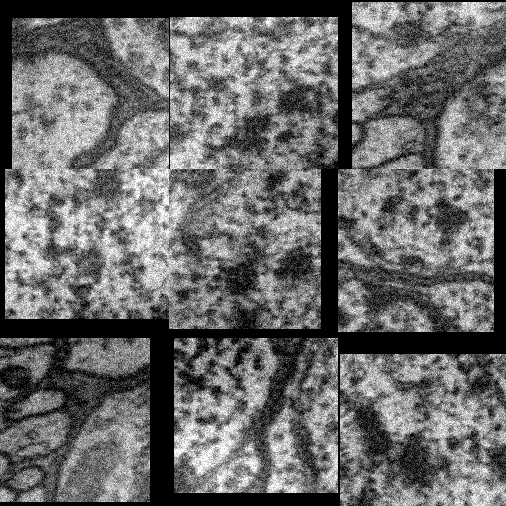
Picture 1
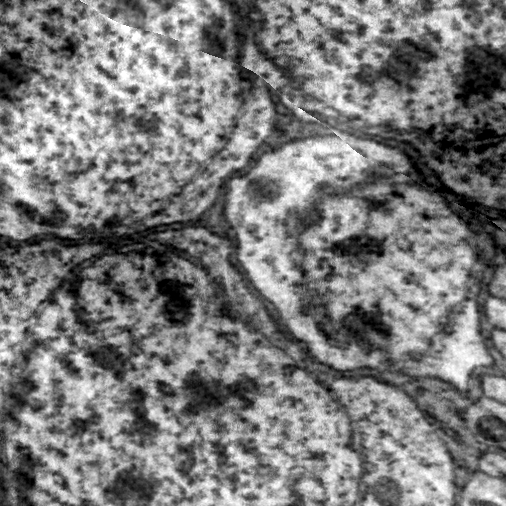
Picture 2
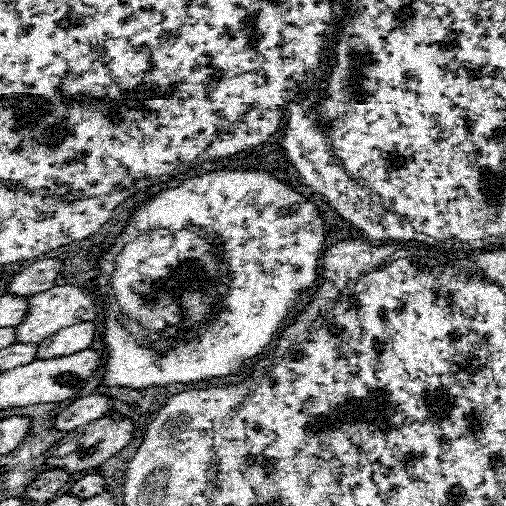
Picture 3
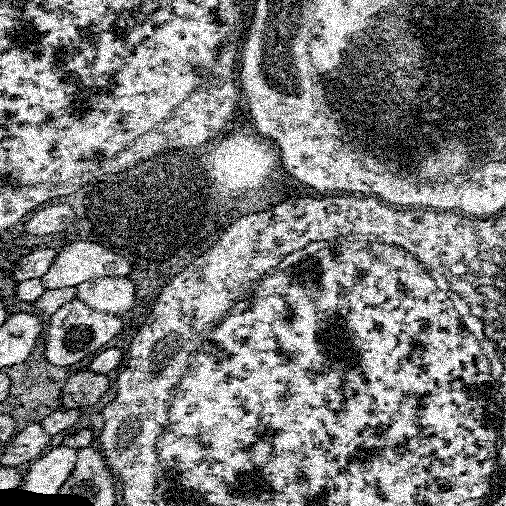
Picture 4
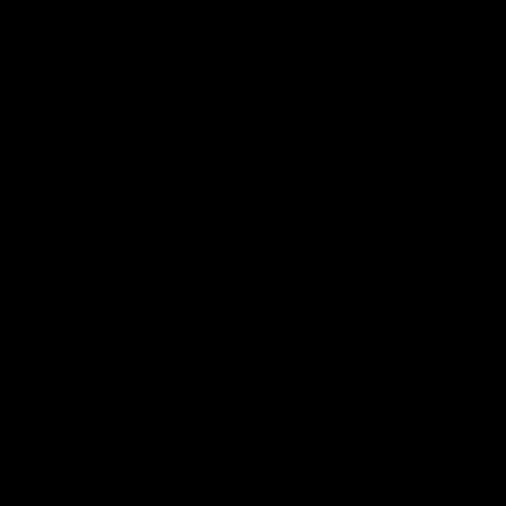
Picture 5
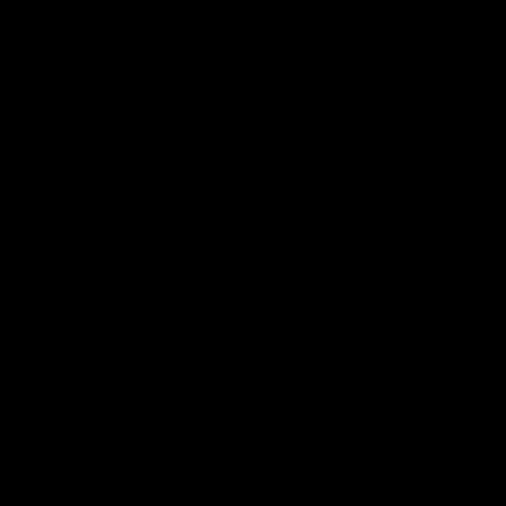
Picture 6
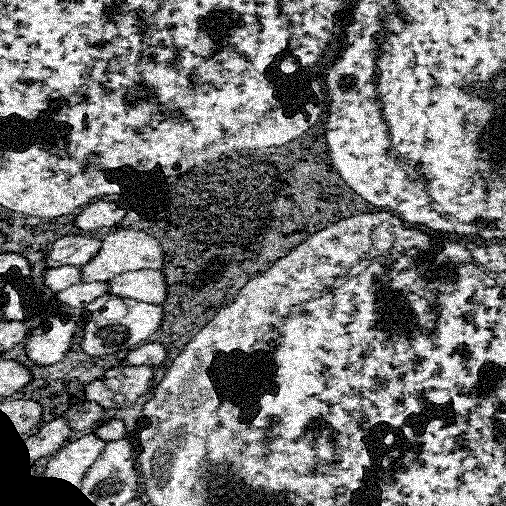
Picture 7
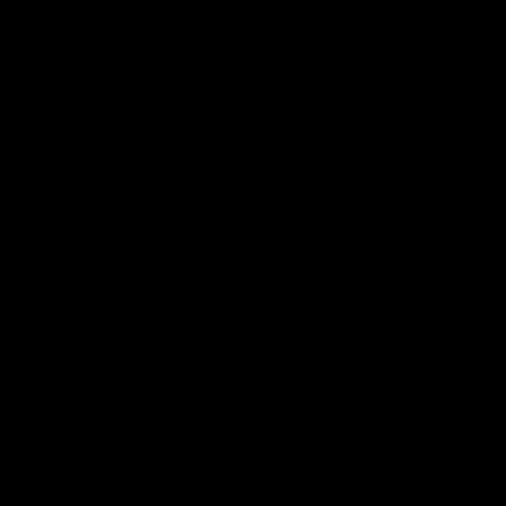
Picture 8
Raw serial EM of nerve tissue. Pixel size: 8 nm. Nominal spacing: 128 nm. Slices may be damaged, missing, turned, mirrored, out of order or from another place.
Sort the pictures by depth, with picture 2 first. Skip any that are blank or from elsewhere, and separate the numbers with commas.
2, 3, 1, 7, 4

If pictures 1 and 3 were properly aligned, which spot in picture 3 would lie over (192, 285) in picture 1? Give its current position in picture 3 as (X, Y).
(259, 444)

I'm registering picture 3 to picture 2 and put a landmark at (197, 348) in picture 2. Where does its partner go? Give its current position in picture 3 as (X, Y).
(372, 365)

